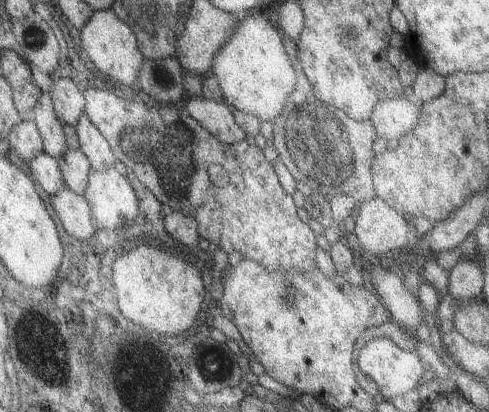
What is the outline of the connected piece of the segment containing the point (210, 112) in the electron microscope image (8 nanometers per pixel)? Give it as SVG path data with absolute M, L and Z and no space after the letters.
M194 96L180 104L183 112L193 118L208 134L222 144L234 144L249 140L245 132L238 128L230 110L223 101Z

